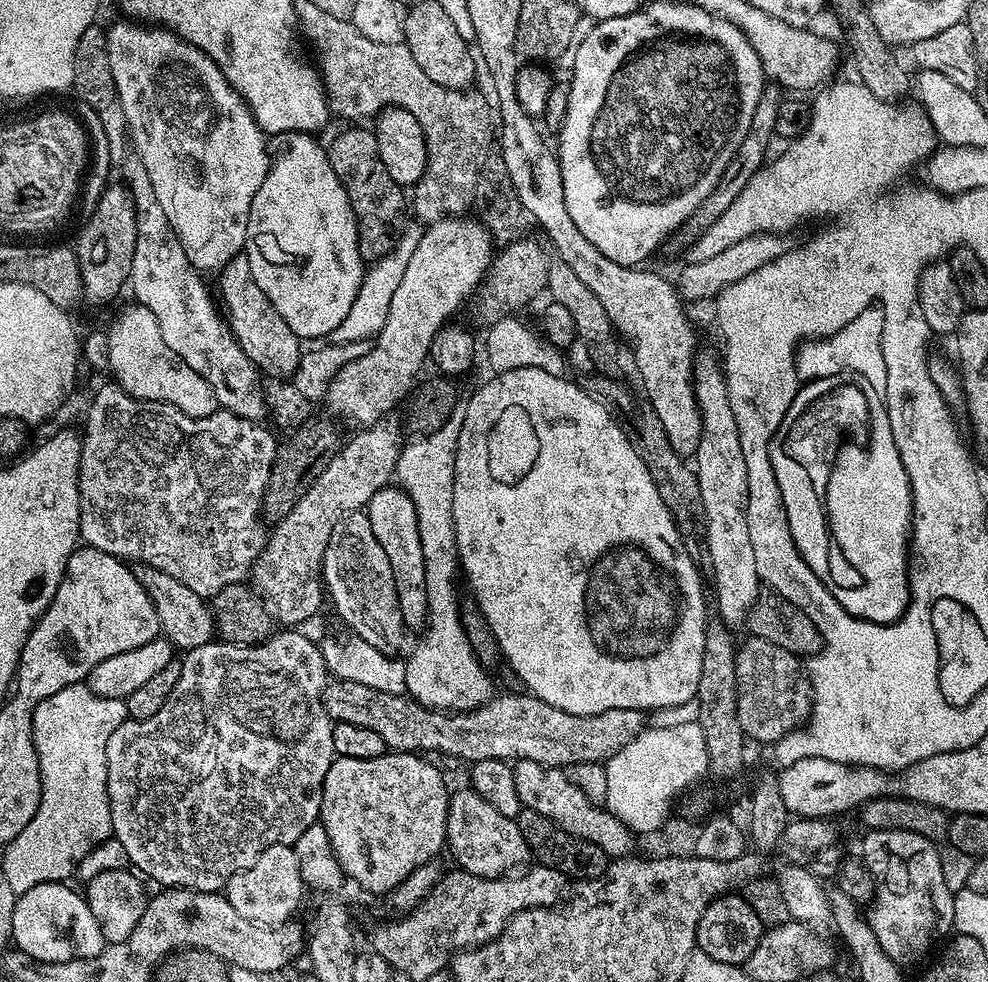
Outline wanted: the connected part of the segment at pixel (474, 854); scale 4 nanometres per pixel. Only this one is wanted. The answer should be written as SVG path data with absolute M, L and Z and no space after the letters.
M464 786L457 792L455 789L449 795L444 838L447 851L452 851L456 859L455 867L475 876L506 876L530 860L526 838L522 838L522 830L518 830L515 820L506 818L506 814L498 814L494 806L478 798L471 786Z

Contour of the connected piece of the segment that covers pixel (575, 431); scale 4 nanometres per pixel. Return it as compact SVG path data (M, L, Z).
M536 368L511 369L492 378L466 400L466 422L462 422L462 434L458 434L454 458L454 526L463 579L465 576L472 587L475 607L486 618L501 657L508 659L531 695L550 702L550 706L558 706L566 714L593 716L602 714L602 710L623 708L655 710L694 700L704 653L704 588L700 585L700 572L684 545L685 537L680 535L670 509L659 497L659 486L637 445L631 439L628 441L610 408L590 398L575 379Z

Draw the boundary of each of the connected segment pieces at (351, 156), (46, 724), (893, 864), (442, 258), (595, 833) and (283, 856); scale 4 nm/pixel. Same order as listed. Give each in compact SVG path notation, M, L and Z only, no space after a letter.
M348 126L345 132L340 132L332 140L332 145L327 145L326 151L330 158L330 166L334 166L334 174L342 182L346 194L350 198L350 206L356 215L356 229L360 237L358 238L358 250L360 256L366 262L375 262L390 254L394 246L400 240L401 232L405 231L404 212L406 216L406 192L394 178L390 178L390 173L386 171L386 166L382 166L382 158L378 158L378 142L375 131L368 126Z
M84 682L73 684L71 688L67 688L66 690L58 690L58 694L50 694L50 698L46 698L34 710L34 714L32 715L32 737L34 738L34 746L38 750L38 766L40 767L40 777L42 778L40 805L34 814L34 818L30 818L30 822L26 822L19 831L17 831L20 833L9 842L8 849L4 852L4 864L2 864L2 870L6 874L6 882L10 882L10 890L14 890L16 897L21 896L26 890L30 890L39 884L54 884L67 881L69 879L67 876L70 875L71 872L73 875L73 873L77 871L78 865L80 865L99 844L105 844L107 840L113 839L110 802L108 801L106 742L110 738L110 734L114 734L114 730L118 730L118 726L122 726L127 719L129 719L128 706L125 701L115 700L114 698L102 698L98 694L91 692L88 689L87 683Z
M868 830L863 834L858 856L870 870L874 885L874 895L866 908L868 925L878 945L896 965L912 964L953 931L954 893L942 878L940 848L933 841L922 838L922 834L910 834L910 830Z
M463 215L445 216L420 232L420 241L418 246L414 246L414 254L406 265L406 274L402 274L402 282L398 282L398 287L390 298L390 314L386 314L382 330L372 340L372 348L362 354L362 358L342 366L342 370L338 370L330 382L323 403L328 404L329 410L337 416L337 421L345 420L346 423L353 424L353 429L359 430L368 428L381 417L389 415L396 402L400 399L403 401L413 391L417 383L416 375L419 374L420 367L426 364L426 346L432 343L434 334L438 334L438 330L455 317L452 315L463 306L464 299L479 289L488 266L492 263L494 241L479 220L464 219L468 218Z
M518 760L515 761L512 773L523 807L542 814L542 818L550 818L550 822L566 830L566 834L598 846L609 858L633 855L634 833L607 807L590 802L586 794L582 794L582 790L578 790L578 786L566 778L564 769L542 766L542 762L533 760Z
M275 844L262 854L246 870L234 874L228 879L226 895L230 906L242 914L242 918L250 918L250 922L265 926L287 924L300 908L300 899L306 893L306 885L298 870L296 849L291 844Z

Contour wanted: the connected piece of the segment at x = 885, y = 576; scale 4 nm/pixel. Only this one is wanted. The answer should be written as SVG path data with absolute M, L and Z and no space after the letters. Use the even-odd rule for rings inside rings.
M882 524L872 526L870 543L872 546L868 550L868 562L860 562L860 572L868 580L868 584L864 584L864 590L842 590L842 586L856 584L856 578L858 578L856 572L844 560L846 558L846 535L842 538L842 554L836 554L836 550L834 550L834 554L828 558L828 568L832 568L832 576L836 576L836 580L828 580L823 585L826 590L830 590L830 594L836 599L839 607L845 608L852 616L860 617L861 621L869 624L894 624L908 610L910 599L908 595L908 561L910 554L905 543L893 542L887 536Z

